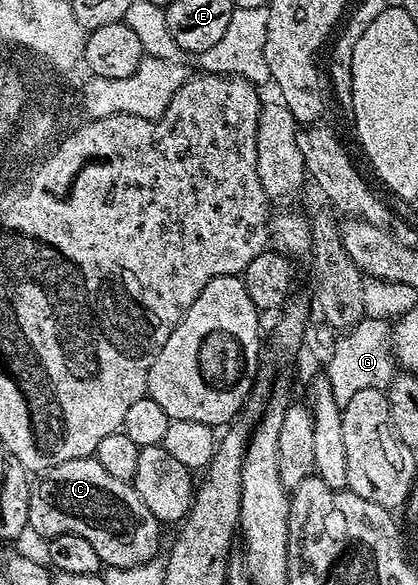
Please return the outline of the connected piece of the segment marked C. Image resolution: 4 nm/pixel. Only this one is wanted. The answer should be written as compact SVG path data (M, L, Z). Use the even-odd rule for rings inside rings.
M93 458L85 460L69 460L49 469L41 477L42 480L30 489L29 527L43 538L60 534L80 534L100 554L106 568L135 568L141 564L149 564L158 552L158 528L160 521L144 506L140 494L134 489L133 483L125 484L120 478L112 478L112 474L104 471L104 466Z

